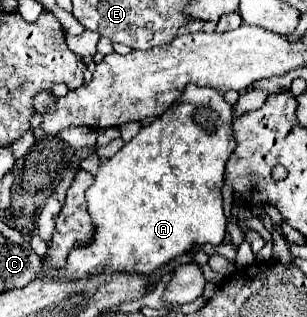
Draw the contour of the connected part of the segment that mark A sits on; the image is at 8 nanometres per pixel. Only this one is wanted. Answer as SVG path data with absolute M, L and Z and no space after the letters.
M189 84L185 94L173 102L167 112L159 118L153 120L153 124L149 126L143 126L139 130L139 134L129 140L113 158L105 160L99 168L99 174L95 176L95 182L91 184L89 192L87 192L87 204L89 204L89 216L93 220L93 240L85 246L79 246L79 248L73 248L73 252L69 252L69 258L67 258L67 264L65 268L57 270L57 268L43 268L43 272L39 274L39 278L85 278L89 274L99 274L99 272L137 272L137 274L151 274L153 270L157 270L159 266L171 262L173 258L189 252L193 246L203 246L203 244L221 244L223 242L223 236L225 236L225 228L227 228L227 220L225 220L225 214L223 214L223 198L221 198L221 186L223 186L223 178L225 178L225 164L231 156L231 152L235 150L235 138L233 138L233 130L231 130L231 106L223 100L223 96L213 90L213 88L199 88L195 84Z

